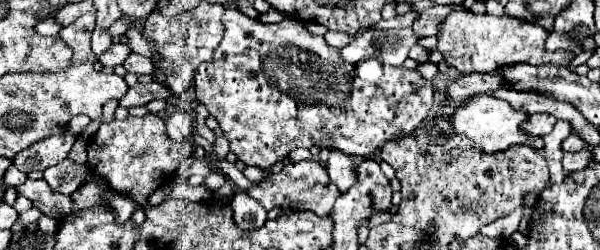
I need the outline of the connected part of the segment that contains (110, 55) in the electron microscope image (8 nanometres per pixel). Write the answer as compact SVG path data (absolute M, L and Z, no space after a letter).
M113 44L113 46L99 58L99 62L101 62L103 66L119 66L119 64L125 62L125 58L127 58L131 52L133 52L133 50L129 48L129 44Z

